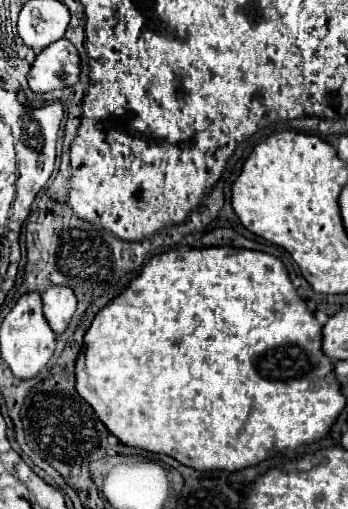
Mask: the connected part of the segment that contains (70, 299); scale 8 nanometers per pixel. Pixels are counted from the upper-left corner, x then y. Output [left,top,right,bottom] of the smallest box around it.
[43,286,77,336]

